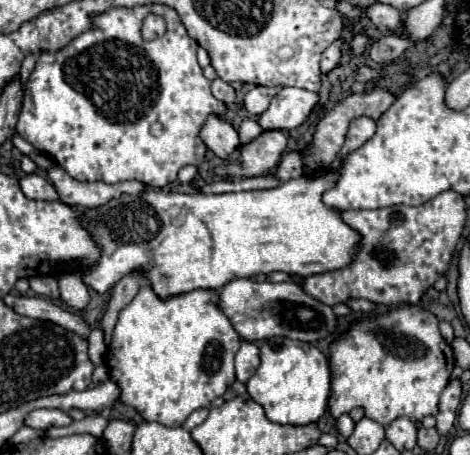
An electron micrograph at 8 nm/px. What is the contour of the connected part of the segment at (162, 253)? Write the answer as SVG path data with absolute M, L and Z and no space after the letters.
M356 119L348 129L342 151L326 171L320 171L310 177L302 175L271 189L220 195L180 195L146 189L138 197L122 195L98 209L86 209L82 213L82 225L94 235L94 241L102 247L102 257L98 265L94 265L88 271L80 271L76 267L72 267L72 271L80 273L86 285L94 287L98 293L104 293L126 273L132 273L134 269L146 269L146 279L152 285L154 293L158 293L158 297L170 297L194 289L218 291L234 279L248 279L256 277L258 273L268 275L272 271L284 271L288 275L308 277L314 273L342 269L354 261L360 249L361 236L358 235L358 231L354 231L342 221L338 209L326 207L322 203L322 193L336 185L346 157L360 145L364 145L374 135L374 129L376 123L372 119Z

